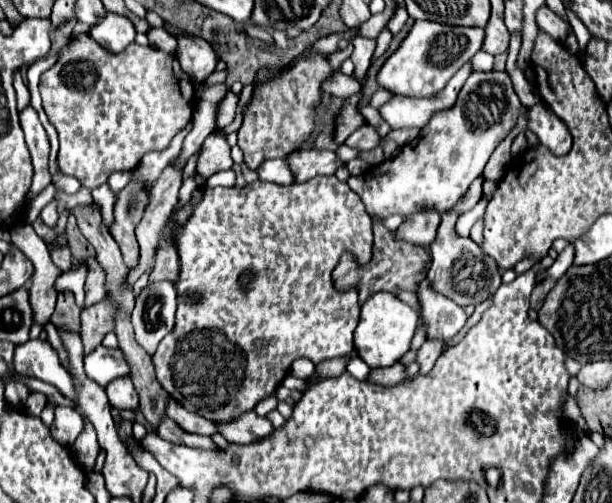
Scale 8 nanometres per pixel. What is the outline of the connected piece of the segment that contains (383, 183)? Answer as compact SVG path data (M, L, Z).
M506 71L472 73L460 91L456 107L432 115L420 135L406 143L402 153L384 161L362 175L350 175L348 185L362 199L370 217L410 215L424 207L436 207L440 213L452 209L470 183L482 175L496 145L516 125L520 99Z

